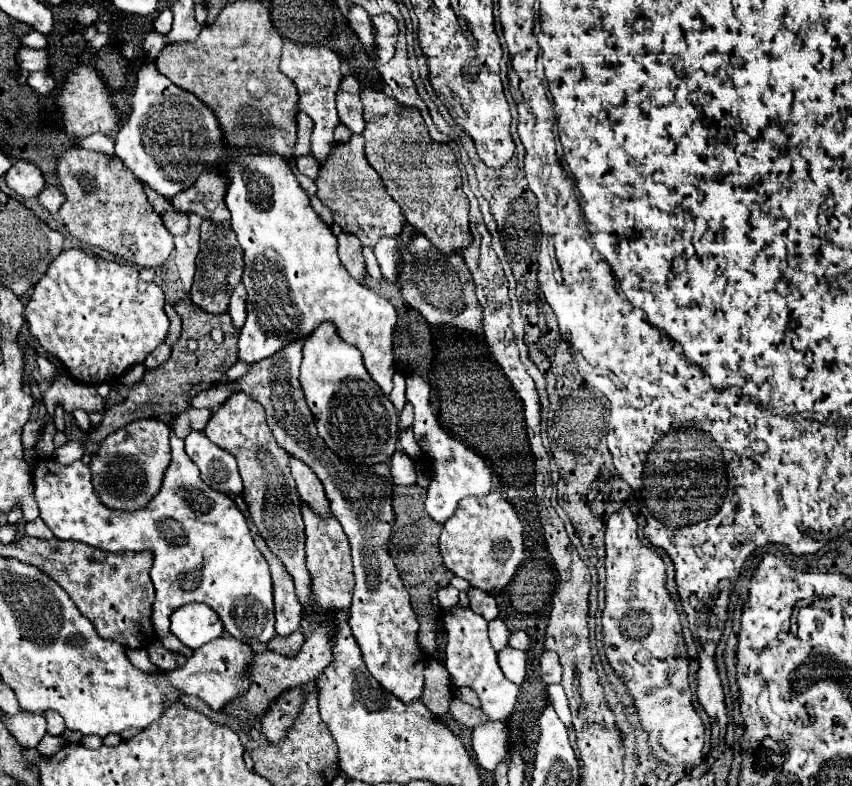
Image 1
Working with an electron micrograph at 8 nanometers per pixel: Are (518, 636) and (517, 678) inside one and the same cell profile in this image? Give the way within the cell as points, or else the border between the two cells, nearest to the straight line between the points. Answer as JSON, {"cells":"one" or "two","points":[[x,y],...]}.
{"cells":"two","points":[[507,645],[518,650],[529,652]]}

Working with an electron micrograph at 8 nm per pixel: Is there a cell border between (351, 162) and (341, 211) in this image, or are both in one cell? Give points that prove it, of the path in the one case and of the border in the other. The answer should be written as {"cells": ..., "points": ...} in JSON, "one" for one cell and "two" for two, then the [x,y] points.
{"cells":"one","points":[[347,187]]}

